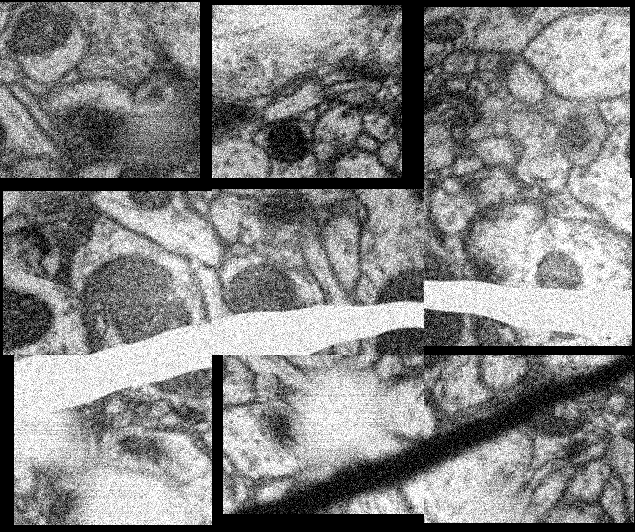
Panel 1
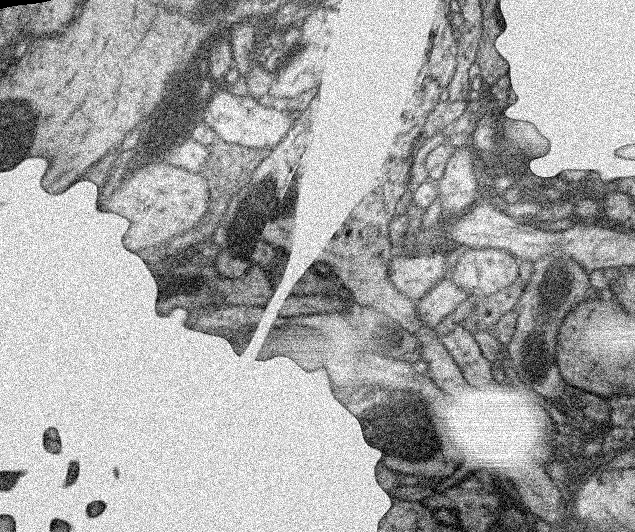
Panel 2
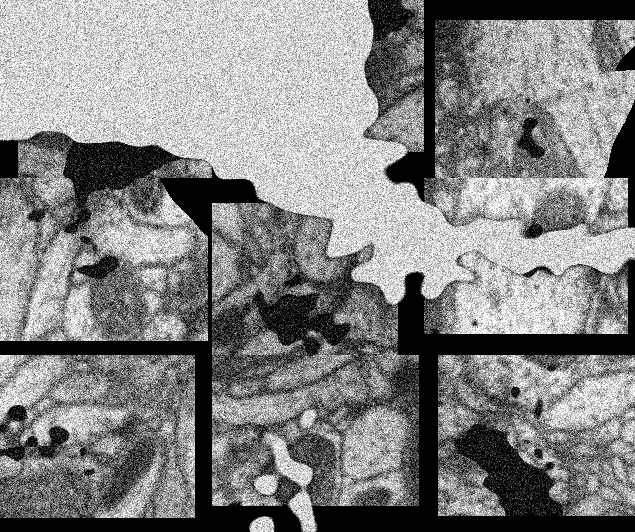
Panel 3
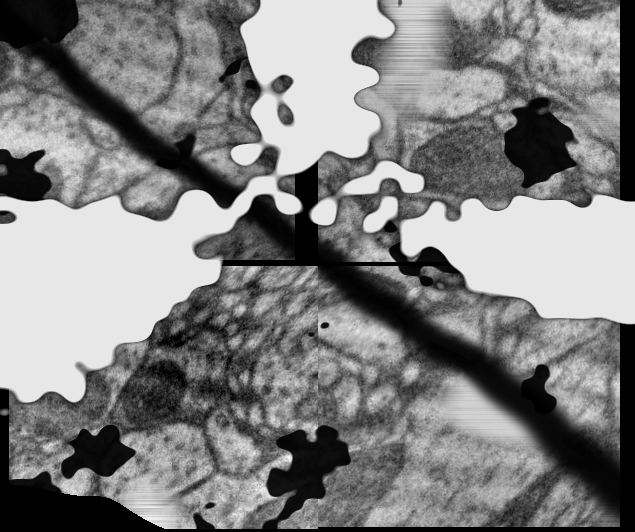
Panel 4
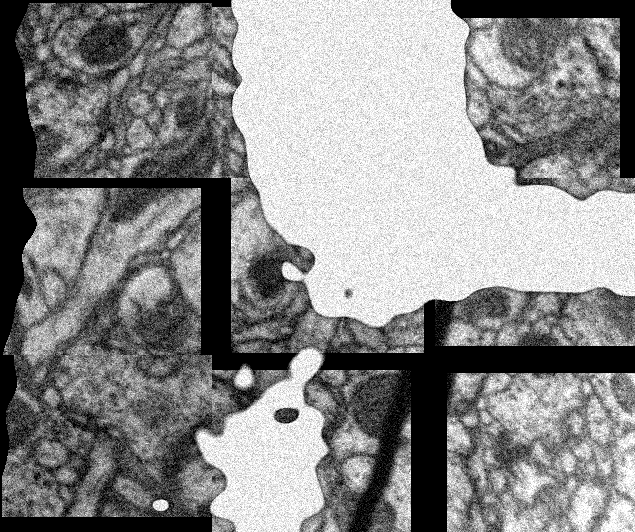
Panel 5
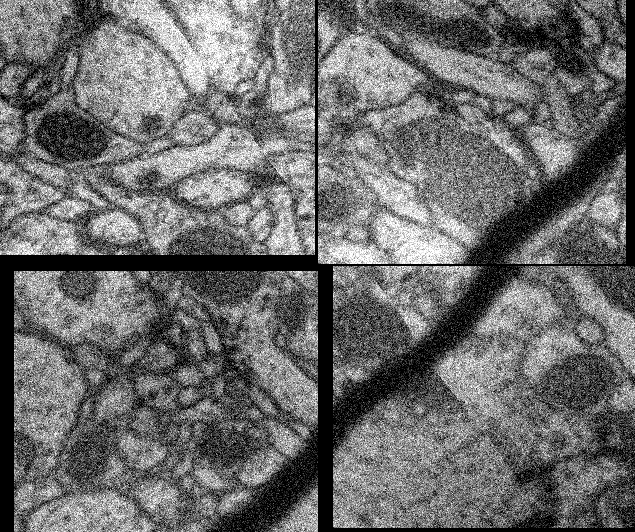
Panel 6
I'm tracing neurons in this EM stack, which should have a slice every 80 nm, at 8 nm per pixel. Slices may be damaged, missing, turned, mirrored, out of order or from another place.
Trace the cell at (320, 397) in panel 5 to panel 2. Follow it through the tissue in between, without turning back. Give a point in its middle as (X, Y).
(481, 271)

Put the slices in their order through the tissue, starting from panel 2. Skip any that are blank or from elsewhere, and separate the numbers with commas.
2, 4, 3, 6, 1, 5

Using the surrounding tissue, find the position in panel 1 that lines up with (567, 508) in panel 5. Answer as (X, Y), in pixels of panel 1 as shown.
(534, 107)

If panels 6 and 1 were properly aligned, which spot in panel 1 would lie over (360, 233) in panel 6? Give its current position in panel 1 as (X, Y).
(241, 258)

